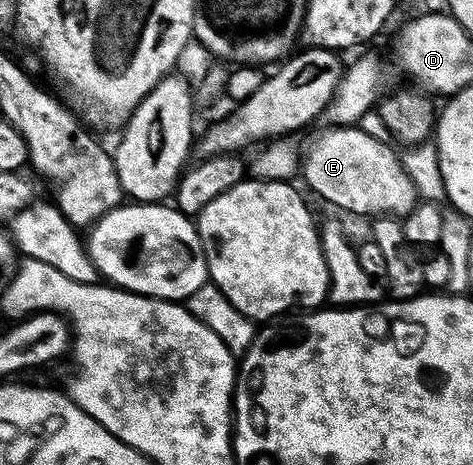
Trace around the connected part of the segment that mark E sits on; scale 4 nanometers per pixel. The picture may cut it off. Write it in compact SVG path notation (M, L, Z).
M331 127L327 132L315 138L303 155L301 175L305 177L308 187L323 200L333 206L355 215L386 215L389 217L406 218L407 214L418 206L419 198L416 186L413 185L399 155L384 140L373 138L361 127Z

